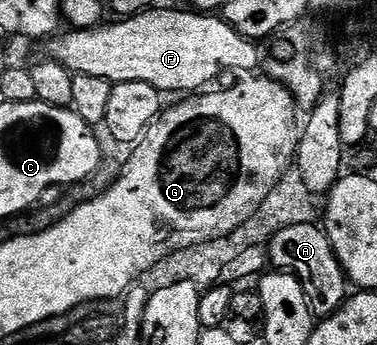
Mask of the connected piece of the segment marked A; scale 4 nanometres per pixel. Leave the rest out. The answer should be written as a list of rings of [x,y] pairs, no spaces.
[[[309,222],[284,228],[270,239],[268,251],[269,265],[275,271],[291,274],[303,286],[315,319],[321,320],[332,316],[350,297],[351,283],[342,270],[329,236],[321,225]]]

